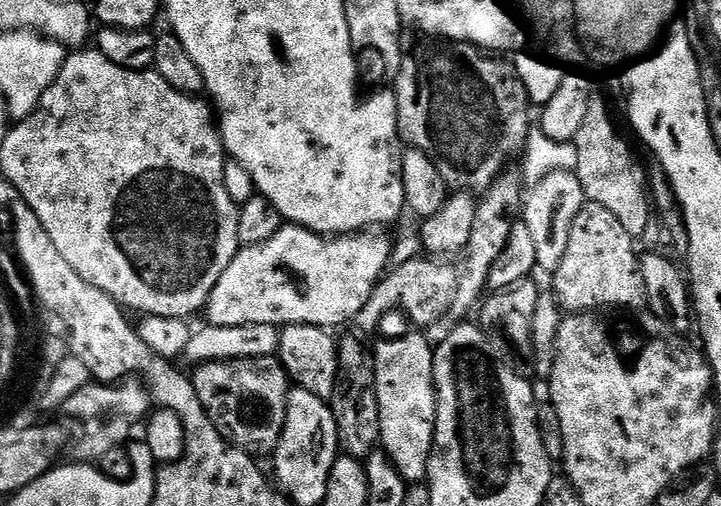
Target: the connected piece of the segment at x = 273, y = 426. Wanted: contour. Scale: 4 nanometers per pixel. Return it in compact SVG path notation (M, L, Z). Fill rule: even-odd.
M263 356L249 360L215 360L209 364L199 365L191 373L190 382L196 391L196 402L206 410L210 422L235 448L240 448L253 458L271 457L282 438L282 430L286 426L286 410L290 381L288 372L280 364L276 356Z

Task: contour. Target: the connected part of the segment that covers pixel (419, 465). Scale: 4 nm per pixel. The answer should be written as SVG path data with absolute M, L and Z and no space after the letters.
M412 330L409 336L384 340L374 348L380 411L379 447L394 462L402 478L409 482L423 481L429 475L436 433L434 344L424 336L427 335Z

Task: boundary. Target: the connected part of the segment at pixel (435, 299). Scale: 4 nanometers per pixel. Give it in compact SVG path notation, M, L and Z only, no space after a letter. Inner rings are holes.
M444 258L423 259L408 260L396 269L393 267L372 291L366 306L362 306L362 310L356 315L355 323L364 328L376 328L383 322L384 315L395 308L401 308L420 330L428 330L424 328L438 323L444 315L447 317L451 313L454 294L458 290L460 274L457 265L452 265L452 262Z

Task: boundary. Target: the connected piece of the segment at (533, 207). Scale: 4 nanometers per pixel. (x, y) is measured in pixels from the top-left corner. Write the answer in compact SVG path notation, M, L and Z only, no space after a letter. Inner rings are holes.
M575 171L550 173L531 189L522 205L522 222L530 226L530 235L538 249L536 266L541 273L556 273L562 258L566 258L566 246L570 246L570 230L574 226L574 218L584 209L585 203L582 182L576 177Z

